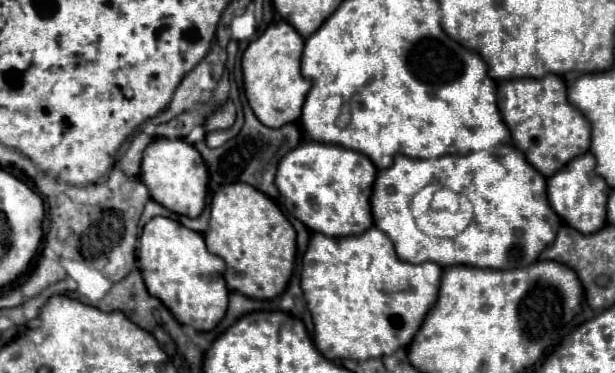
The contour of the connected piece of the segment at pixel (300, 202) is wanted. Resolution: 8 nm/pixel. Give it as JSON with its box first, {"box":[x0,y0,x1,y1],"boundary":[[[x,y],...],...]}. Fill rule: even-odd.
{"box":[276,140,376,236],"boundary":[[[310,140],[302,142],[280,160],[276,186],[284,198],[286,210],[304,222],[312,232],[352,236],[362,234],[374,224],[370,196],[376,172],[374,162],[360,152]]]}

